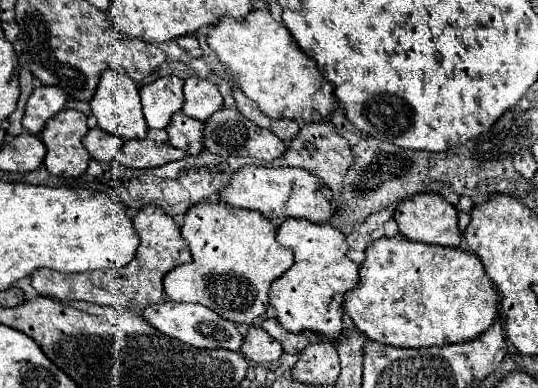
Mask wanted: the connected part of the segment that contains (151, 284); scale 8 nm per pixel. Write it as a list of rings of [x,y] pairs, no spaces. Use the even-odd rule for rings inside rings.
[[[154,205],[142,207],[142,211],[138,211],[138,215],[134,217],[134,229],[140,235],[140,245],[136,249],[136,259],[132,259],[128,265],[110,271],[92,271],[92,273],[76,273],[76,275],[58,273],[52,269],[38,269],[32,273],[32,287],[40,295],[54,297],[58,301],[78,299],[96,305],[124,307],[134,313],[142,313],[148,305],[164,303],[166,297],[164,297],[162,279],[174,267],[182,263],[190,263],[192,255],[188,243],[186,239],[182,239],[174,219]]]

